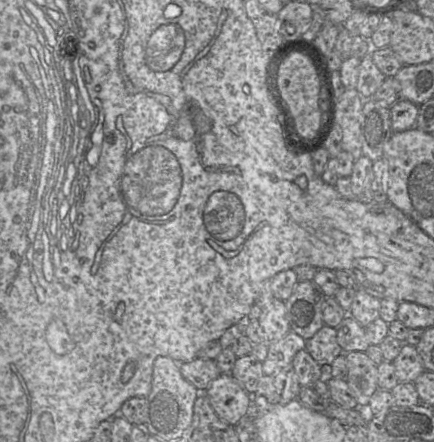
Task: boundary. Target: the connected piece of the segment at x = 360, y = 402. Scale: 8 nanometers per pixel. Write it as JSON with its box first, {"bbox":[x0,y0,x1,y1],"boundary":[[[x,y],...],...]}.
{"bbox":[346,351,378,408],"boundary":[[[363,351],[346,353],[346,382],[358,407],[367,408],[378,387],[378,365]]]}

